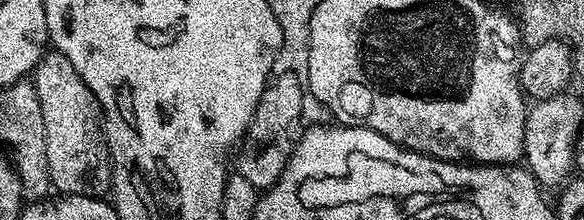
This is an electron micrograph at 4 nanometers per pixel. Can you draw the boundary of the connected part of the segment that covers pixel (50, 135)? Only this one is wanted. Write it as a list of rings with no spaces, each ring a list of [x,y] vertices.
[[[57,51],[42,54],[32,80],[44,115],[51,186],[62,195],[105,198],[112,189],[114,166],[110,163],[102,108],[92,91],[76,75],[76,67]]]

